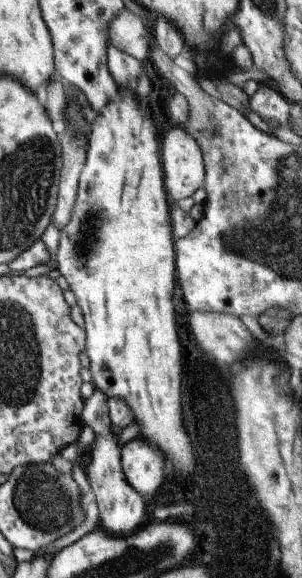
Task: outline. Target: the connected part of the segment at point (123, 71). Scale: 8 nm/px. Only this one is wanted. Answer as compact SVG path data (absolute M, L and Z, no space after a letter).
M110 45L108 46L107 60L109 72L118 86L134 89L135 83L139 80L139 74L142 72L142 62Z

